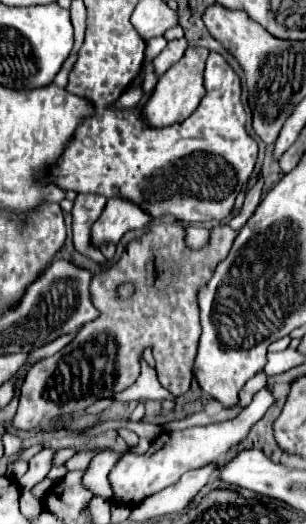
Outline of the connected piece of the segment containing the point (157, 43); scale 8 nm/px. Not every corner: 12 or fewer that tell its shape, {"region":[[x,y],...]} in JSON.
{"region":[[152,38],[146,42],[144,68],[152,62],[168,42],[162,38]]}

